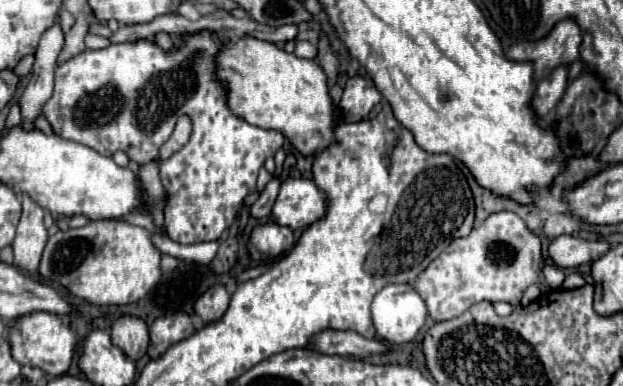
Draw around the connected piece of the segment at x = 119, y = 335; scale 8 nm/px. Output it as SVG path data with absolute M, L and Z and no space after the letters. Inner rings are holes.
M138 317L116 319L112 323L110 337L112 337L112 343L116 347L120 347L132 361L138 361L140 357L144 357L146 349L148 349L148 343L150 343L148 327Z

